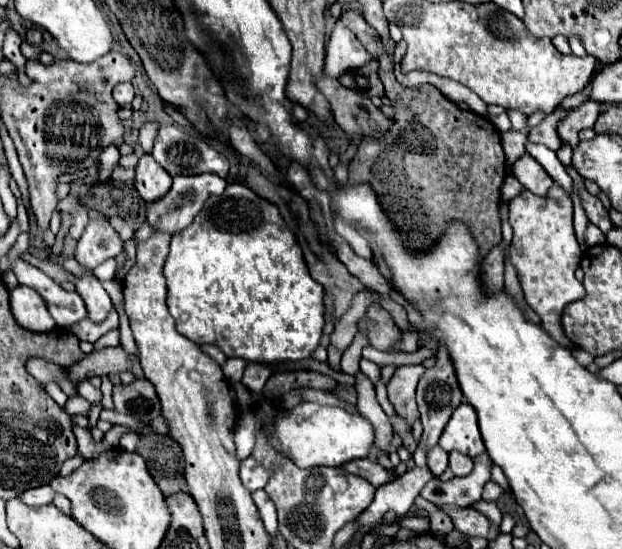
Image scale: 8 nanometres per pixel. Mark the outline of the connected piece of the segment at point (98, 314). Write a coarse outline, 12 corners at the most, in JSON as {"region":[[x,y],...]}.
{"region":[[87,269],[75,283],[89,319],[103,321],[113,309],[101,281]]}

